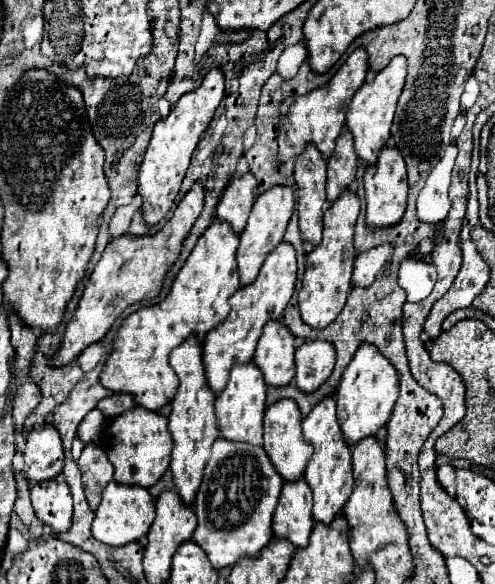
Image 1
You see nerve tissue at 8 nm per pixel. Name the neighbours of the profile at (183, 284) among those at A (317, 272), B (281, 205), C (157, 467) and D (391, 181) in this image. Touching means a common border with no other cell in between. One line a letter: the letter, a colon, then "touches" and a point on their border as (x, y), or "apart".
A: apart
B: touches (236, 262)
C: touches (147, 409)
D: apart

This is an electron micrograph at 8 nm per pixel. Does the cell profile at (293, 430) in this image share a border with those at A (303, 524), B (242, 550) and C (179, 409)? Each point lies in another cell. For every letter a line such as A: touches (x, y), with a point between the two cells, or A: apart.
A: touches (293, 481)
B: touches (272, 464)
C: apart

